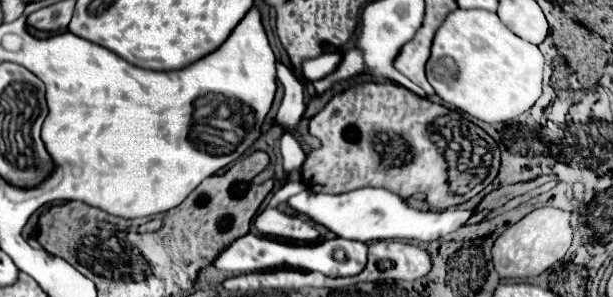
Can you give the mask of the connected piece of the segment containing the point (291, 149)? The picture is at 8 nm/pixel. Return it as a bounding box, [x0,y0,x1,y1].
[280,132,305,176]

